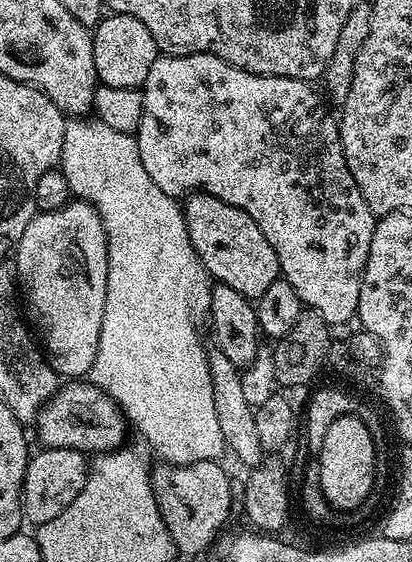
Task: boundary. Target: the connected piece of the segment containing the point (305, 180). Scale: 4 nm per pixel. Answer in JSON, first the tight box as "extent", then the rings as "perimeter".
{"extent":[136,54,376,328],"perimeter":[[[211,54],[160,56],[154,61],[148,72],[145,86],[141,87],[144,116],[140,120],[136,137],[144,169],[148,171],[148,176],[152,176],[152,181],[165,194],[177,199],[181,199],[191,192],[211,194],[224,200],[224,204],[232,204],[236,208],[248,212],[248,216],[252,216],[252,220],[256,220],[256,228],[260,228],[260,232],[264,232],[268,244],[272,244],[278,257],[278,269],[281,277],[285,278],[288,284],[292,284],[292,288],[296,288],[296,296],[300,296],[303,307],[316,311],[324,321],[330,323],[331,327],[338,328],[338,326],[344,325],[349,318],[353,319],[358,313],[360,284],[364,276],[364,268],[368,264],[368,248],[372,248],[372,232],[376,216],[372,212],[372,208],[368,208],[368,200],[364,200],[364,196],[360,196],[360,188],[356,188],[356,180],[348,168],[346,157],[342,151],[342,141],[338,135],[335,119],[332,120],[326,115],[326,110],[322,107],[323,99],[320,94],[320,99],[318,99],[314,88],[311,83],[304,80],[244,72]]]}

